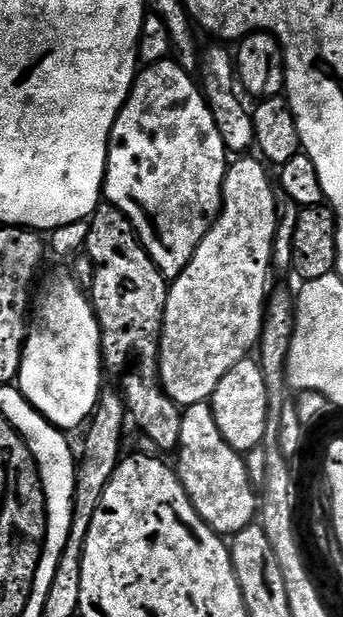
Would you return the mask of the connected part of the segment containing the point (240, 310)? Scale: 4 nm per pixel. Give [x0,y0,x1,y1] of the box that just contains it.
[159,157,279,409]

